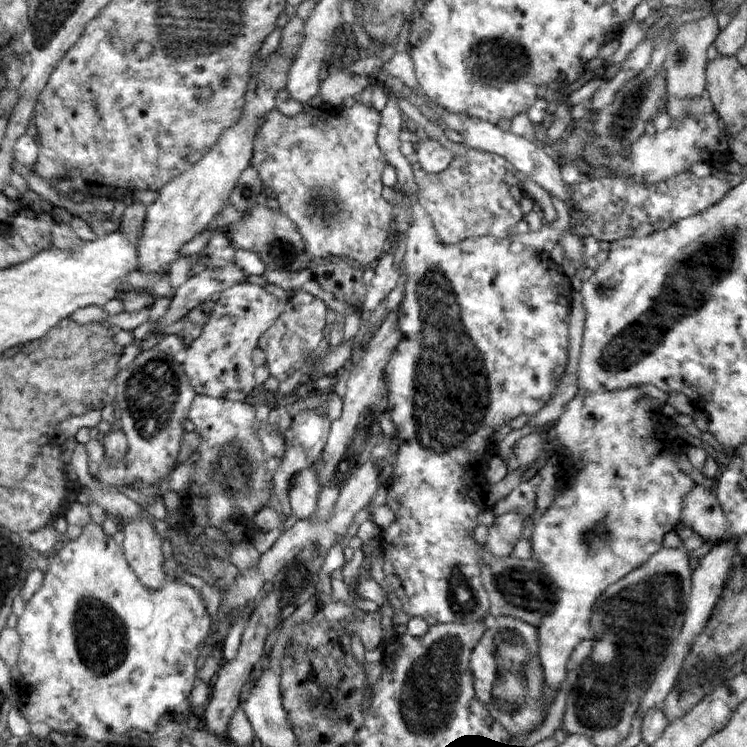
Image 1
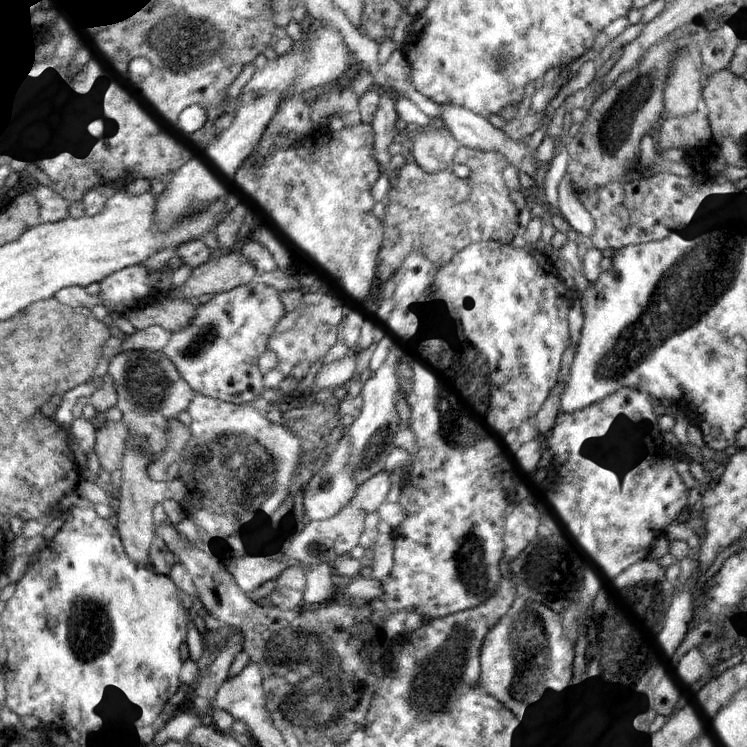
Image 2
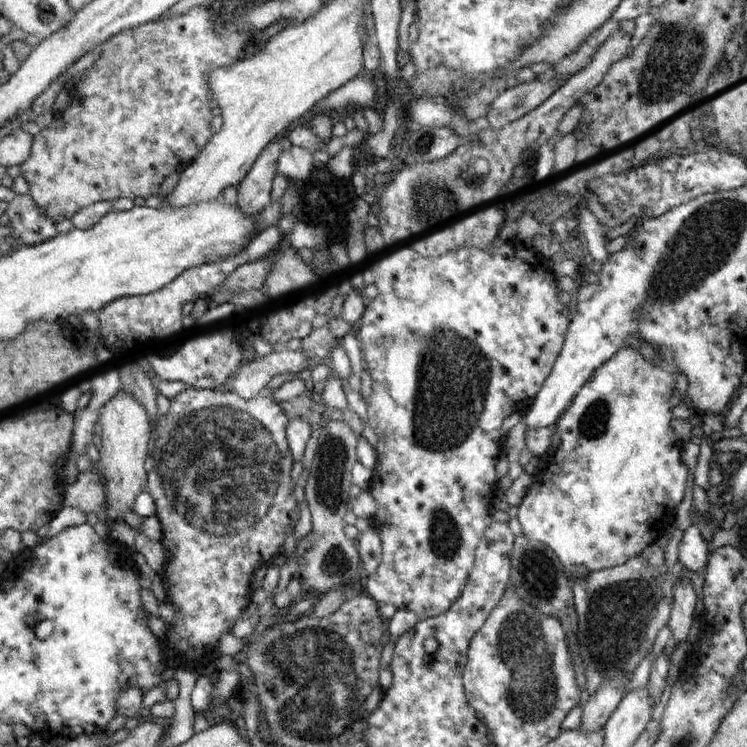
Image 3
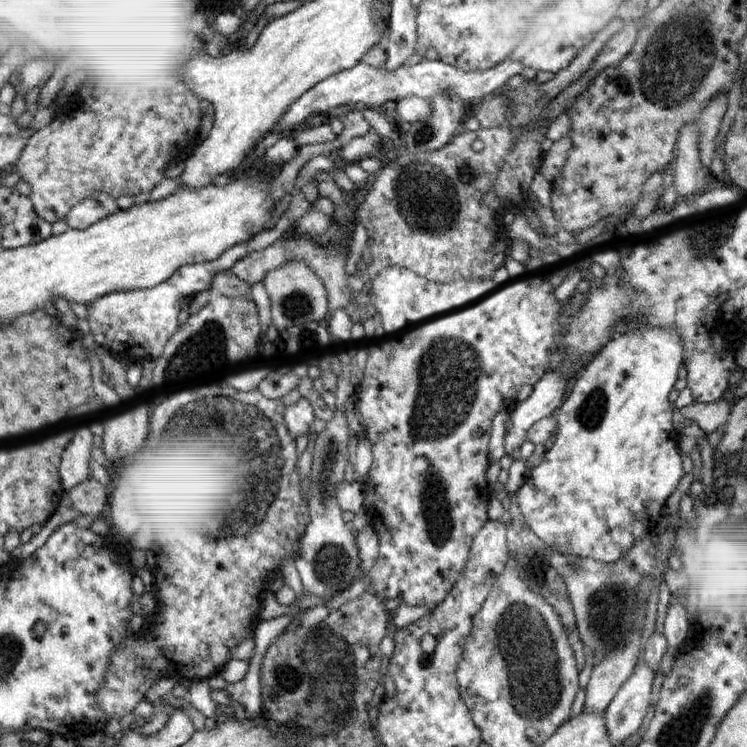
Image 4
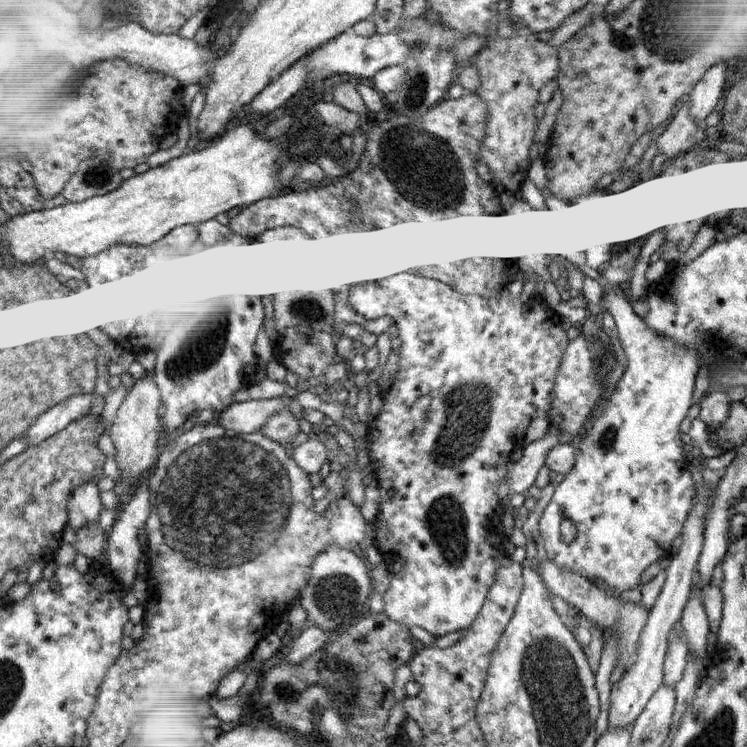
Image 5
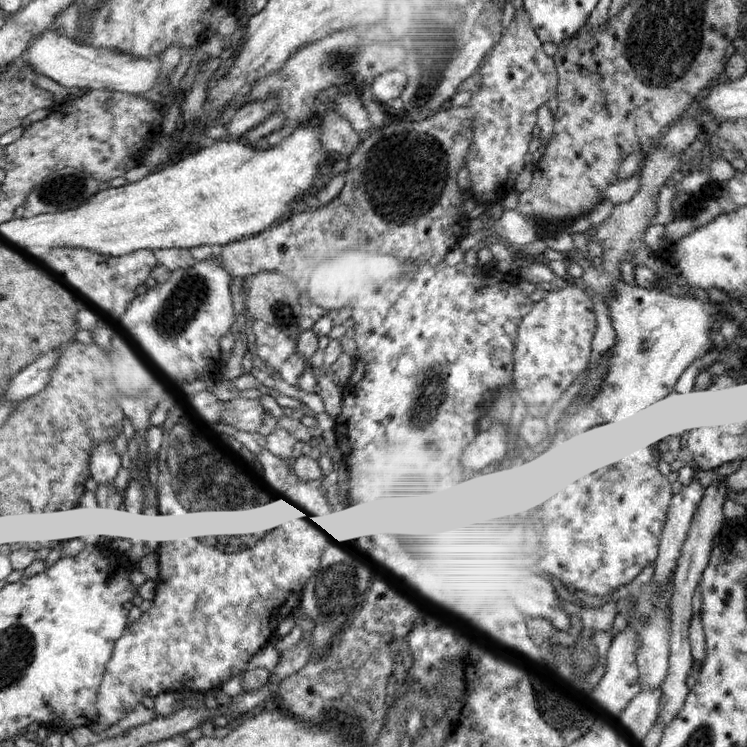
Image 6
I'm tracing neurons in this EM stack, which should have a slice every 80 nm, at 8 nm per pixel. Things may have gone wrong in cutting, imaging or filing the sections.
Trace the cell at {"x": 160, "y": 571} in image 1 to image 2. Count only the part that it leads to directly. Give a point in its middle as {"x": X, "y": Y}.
{"x": 135, "y": 524}

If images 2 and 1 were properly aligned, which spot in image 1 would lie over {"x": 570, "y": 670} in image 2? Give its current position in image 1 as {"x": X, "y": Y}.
{"x": 555, "y": 687}

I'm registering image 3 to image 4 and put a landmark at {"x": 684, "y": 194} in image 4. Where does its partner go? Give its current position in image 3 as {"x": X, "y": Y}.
{"x": 670, "y": 159}

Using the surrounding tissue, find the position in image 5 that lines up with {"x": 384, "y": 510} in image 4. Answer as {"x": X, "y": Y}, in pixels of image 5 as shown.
{"x": 398, "y": 543}

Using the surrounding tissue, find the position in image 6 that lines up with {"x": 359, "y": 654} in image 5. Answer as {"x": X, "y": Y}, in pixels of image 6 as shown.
{"x": 362, "y": 636}

